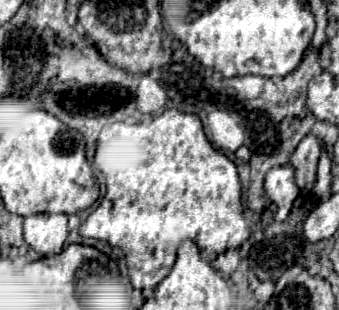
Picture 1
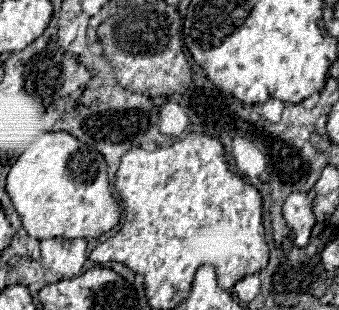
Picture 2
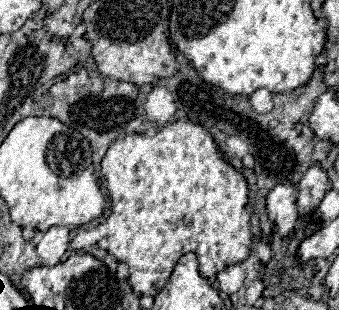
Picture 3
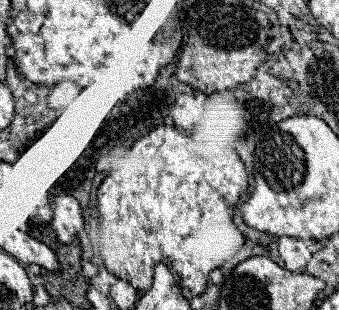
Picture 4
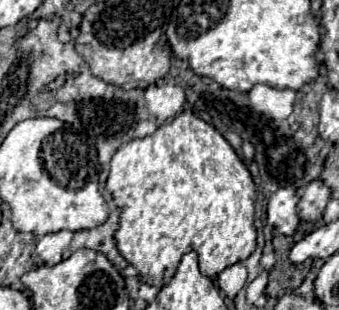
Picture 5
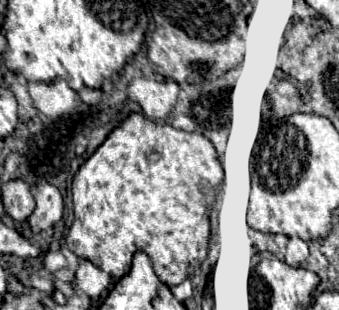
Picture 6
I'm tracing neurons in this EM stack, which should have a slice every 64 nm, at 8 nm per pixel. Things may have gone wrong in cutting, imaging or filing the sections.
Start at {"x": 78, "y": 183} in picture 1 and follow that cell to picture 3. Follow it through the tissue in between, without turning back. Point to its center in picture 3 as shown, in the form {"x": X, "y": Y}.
{"x": 43, "y": 171}

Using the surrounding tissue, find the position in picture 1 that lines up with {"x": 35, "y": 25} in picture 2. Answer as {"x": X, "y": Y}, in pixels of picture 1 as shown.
{"x": 12, "y": 2}

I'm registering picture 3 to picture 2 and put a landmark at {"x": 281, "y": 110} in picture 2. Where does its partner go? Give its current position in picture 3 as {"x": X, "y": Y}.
{"x": 266, "y": 101}

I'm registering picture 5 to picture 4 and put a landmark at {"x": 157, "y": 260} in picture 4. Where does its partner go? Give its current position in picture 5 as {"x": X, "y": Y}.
{"x": 195, "y": 249}

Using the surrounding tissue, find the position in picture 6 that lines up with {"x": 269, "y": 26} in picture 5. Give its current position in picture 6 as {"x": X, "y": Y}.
{"x": 47, "y": 19}

